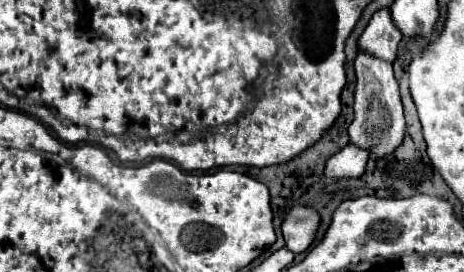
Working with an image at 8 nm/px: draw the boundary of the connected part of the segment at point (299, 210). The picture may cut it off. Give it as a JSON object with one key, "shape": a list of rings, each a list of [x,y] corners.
{"shape":[[[293,207],[283,221],[283,237],[285,237],[285,247],[293,253],[303,253],[319,227],[319,215],[311,207]]]}

